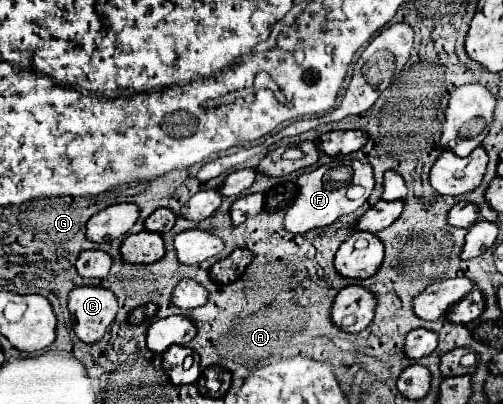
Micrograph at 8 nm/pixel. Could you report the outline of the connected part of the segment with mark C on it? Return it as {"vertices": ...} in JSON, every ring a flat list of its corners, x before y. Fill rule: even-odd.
{"vertices":[[76,286,70,292,68,308,76,336,84,342,96,342,114,320,118,300,114,292,104,286]]}

